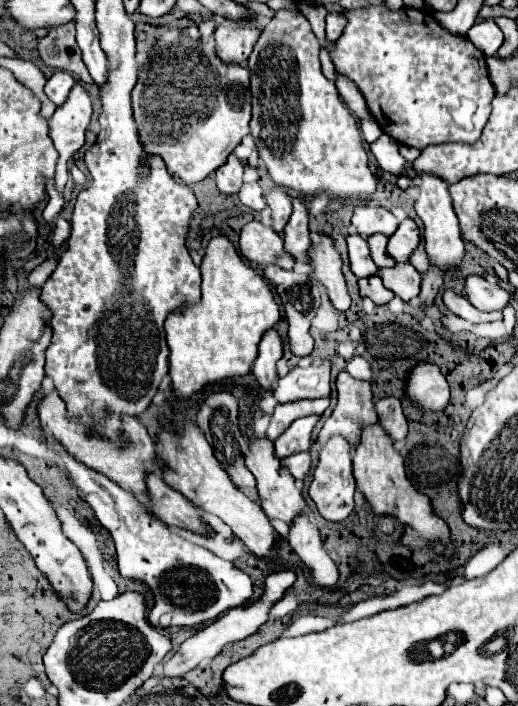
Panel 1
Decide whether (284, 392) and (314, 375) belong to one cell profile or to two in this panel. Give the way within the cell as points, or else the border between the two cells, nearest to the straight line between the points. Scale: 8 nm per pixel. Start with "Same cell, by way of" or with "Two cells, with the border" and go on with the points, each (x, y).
Same cell, by way of (295, 375)

